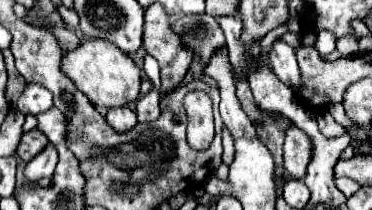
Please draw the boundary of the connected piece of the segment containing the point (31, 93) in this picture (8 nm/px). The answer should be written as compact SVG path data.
M28 84L24 94L16 102L16 108L24 114L40 114L44 110L50 110L52 106L52 92L38 84Z

